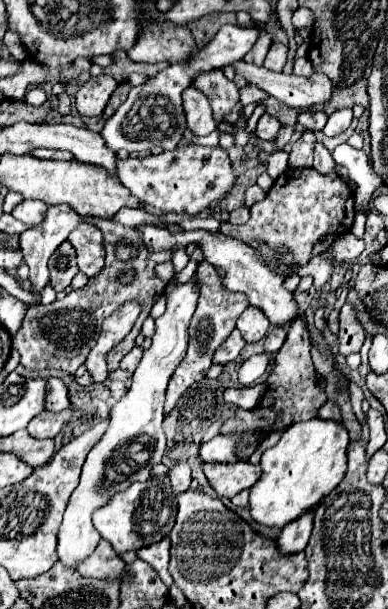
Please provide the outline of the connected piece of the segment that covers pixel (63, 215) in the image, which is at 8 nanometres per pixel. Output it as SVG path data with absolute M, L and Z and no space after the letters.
M57 204L57 206L49 206L49 210L45 214L45 220L41 224L37 224L37 226L33 226L33 228L29 228L29 230L25 230L21 234L21 238L19 238L21 252L23 252L23 260L29 266L29 280L33 284L35 292L41 292L41 288L49 282L49 270L47 270L49 256L59 248L61 242L67 240L67 236L71 234L71 230L75 230L81 224L91 224L91 220L99 220L99 218L81 216L73 208L69 208L67 204Z

